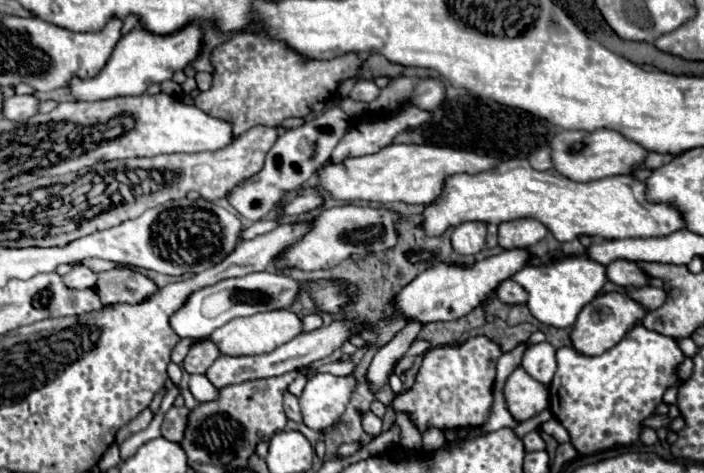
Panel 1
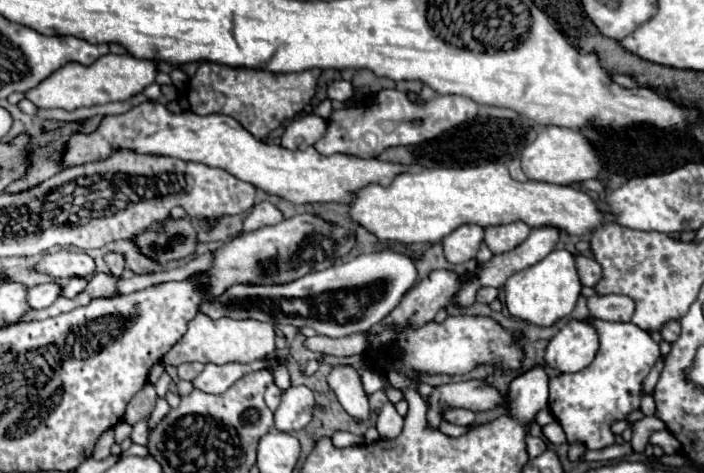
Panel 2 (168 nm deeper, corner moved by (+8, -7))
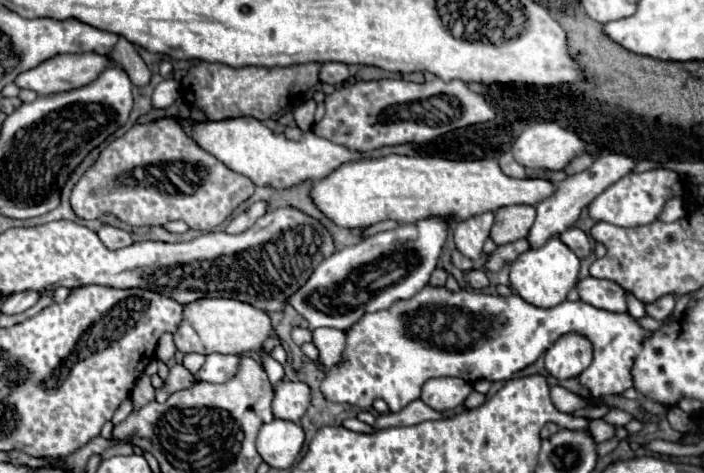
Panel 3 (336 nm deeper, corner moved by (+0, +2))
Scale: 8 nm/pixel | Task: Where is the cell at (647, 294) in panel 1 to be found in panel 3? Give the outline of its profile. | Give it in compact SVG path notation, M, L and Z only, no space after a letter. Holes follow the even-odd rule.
M593 276L581 278L577 282L577 292L583 302L595 308L609 310L609 312L627 312L625 290L611 280L599 280Z

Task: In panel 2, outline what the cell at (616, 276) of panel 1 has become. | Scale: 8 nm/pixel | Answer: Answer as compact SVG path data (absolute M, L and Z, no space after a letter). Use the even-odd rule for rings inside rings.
M577 255L575 261L577 261L577 269L579 269L579 275L581 275L581 283L583 285L595 287L603 279L603 269L601 269L601 265L595 259Z

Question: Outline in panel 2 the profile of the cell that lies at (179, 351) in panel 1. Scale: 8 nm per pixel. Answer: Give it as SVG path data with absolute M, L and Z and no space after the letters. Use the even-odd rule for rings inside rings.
M197 313L195 319L189 323L187 333L175 343L175 347L165 355L163 365L181 365L187 361L199 361L199 363L213 363L213 365L225 365L225 363L251 363L255 359L261 359L265 355L271 355L275 347L275 325L263 323L255 319L235 321L235 319L217 319L211 321L207 315Z

